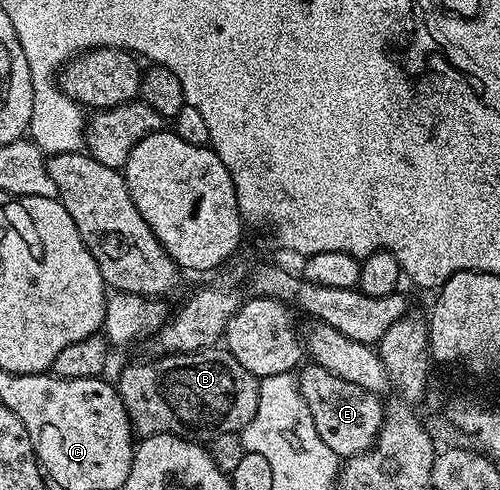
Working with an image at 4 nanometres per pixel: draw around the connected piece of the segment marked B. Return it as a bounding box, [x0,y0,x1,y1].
[116,348,260,444]

